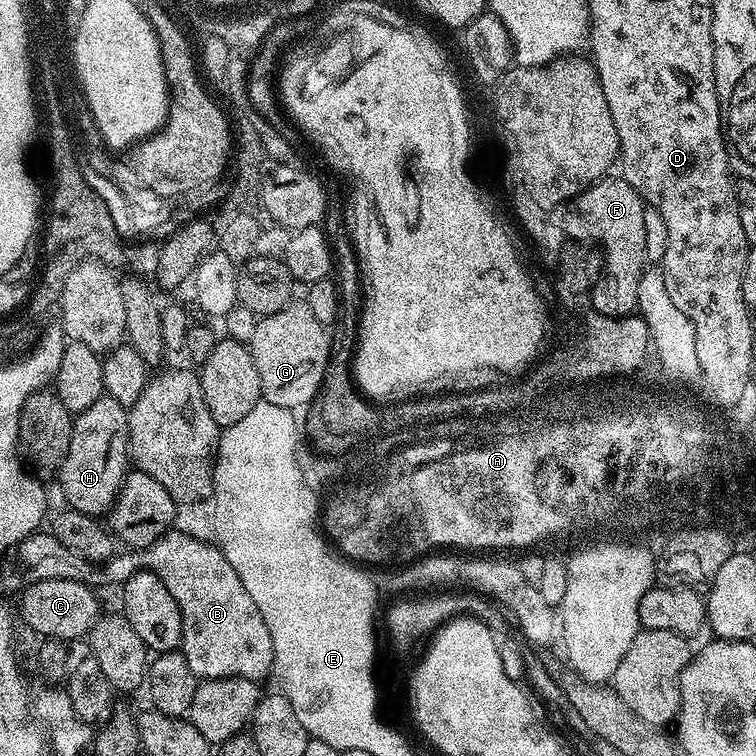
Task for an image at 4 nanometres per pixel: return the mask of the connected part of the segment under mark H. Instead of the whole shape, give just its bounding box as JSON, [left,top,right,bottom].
[58,394,130,518]

